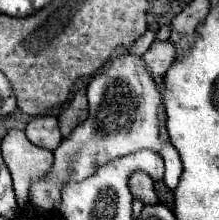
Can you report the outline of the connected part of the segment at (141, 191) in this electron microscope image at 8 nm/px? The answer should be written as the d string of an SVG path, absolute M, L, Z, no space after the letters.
M133 172L129 178L129 188L133 198L141 198L143 204L157 204L153 180L145 172Z

